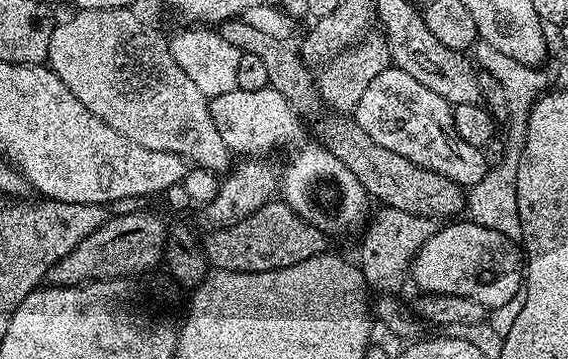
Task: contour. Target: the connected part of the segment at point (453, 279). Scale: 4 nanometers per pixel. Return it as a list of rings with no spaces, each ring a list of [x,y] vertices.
[[[460,221],[441,226],[421,245],[411,261],[411,282],[416,282],[419,290],[429,295],[470,297],[470,301],[478,301],[485,309],[506,304],[522,289],[526,279],[521,248],[494,229],[471,221],[456,222]]]

